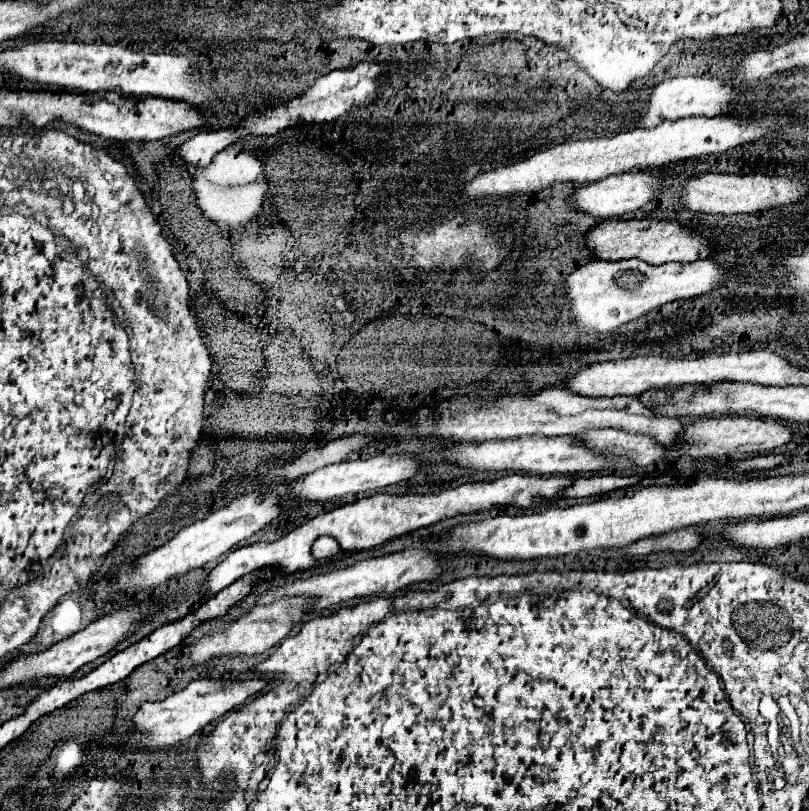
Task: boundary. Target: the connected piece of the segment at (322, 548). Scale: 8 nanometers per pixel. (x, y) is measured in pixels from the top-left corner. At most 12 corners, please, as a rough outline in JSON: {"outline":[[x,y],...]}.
{"outline":[[318,538],[312,550],[314,558],[342,558],[336,540]]}

